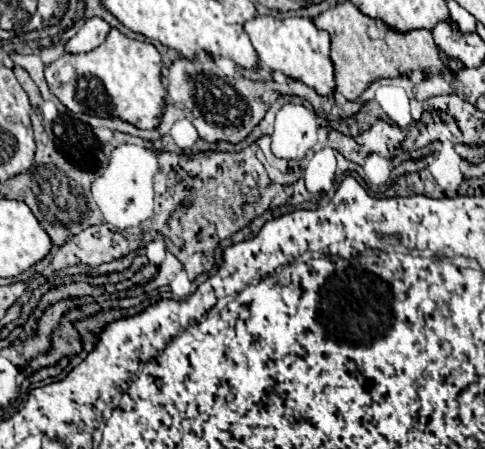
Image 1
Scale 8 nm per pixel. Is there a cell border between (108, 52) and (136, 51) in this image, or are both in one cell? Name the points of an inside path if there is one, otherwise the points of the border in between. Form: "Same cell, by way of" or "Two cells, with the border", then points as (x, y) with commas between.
Same cell, by way of (132, 56)

